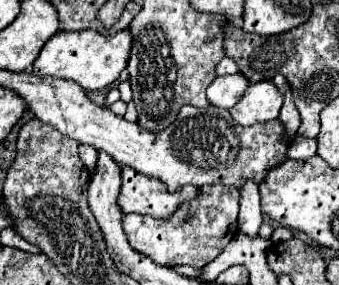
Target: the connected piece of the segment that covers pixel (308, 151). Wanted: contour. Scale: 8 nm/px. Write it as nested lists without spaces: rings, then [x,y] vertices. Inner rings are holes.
[[[297,135],[288,148],[286,160],[288,159],[305,160],[315,155],[316,151],[317,151],[316,139],[304,138],[300,135]]]

